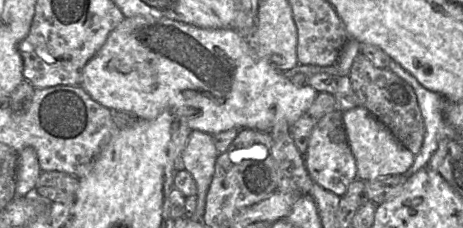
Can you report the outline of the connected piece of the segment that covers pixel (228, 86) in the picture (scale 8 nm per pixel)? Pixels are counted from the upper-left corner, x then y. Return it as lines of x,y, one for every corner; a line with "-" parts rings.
152,16
125,17
123,21
108,35
100,50
87,62
82,71
80,86
98,103
110,110
134,114
142,120
155,119
160,113
169,110
174,119
185,119
192,131
200,131
214,135
230,129
254,129
269,132
276,124
285,124
289,129
313,104
317,94
313,87
305,84
295,86
290,78
283,74
269,59
259,56
251,42
233,28
202,28
192,24
167,18

